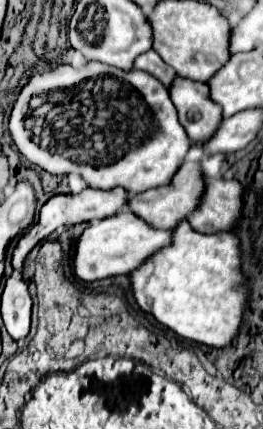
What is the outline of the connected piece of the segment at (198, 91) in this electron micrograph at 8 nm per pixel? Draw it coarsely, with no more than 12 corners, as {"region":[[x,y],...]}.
{"region":[[177,75],[169,97],[193,143],[215,133],[221,107],[205,83]]}

